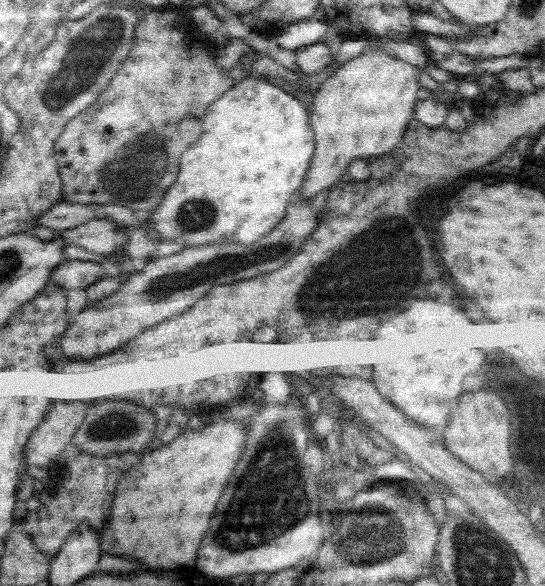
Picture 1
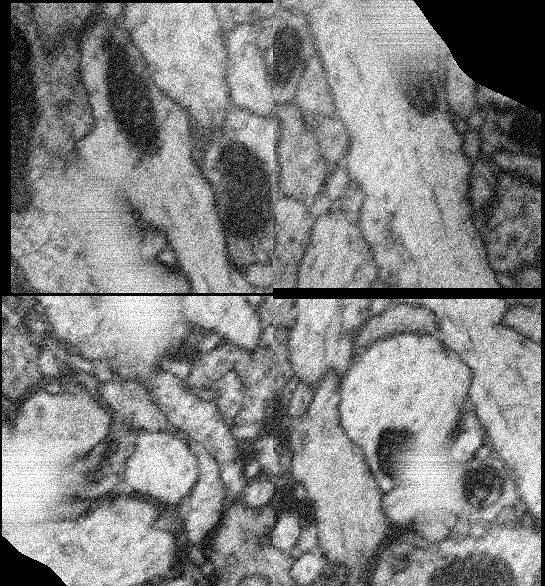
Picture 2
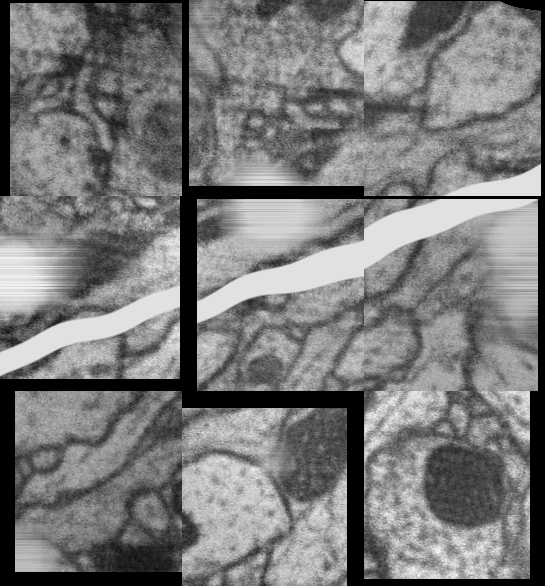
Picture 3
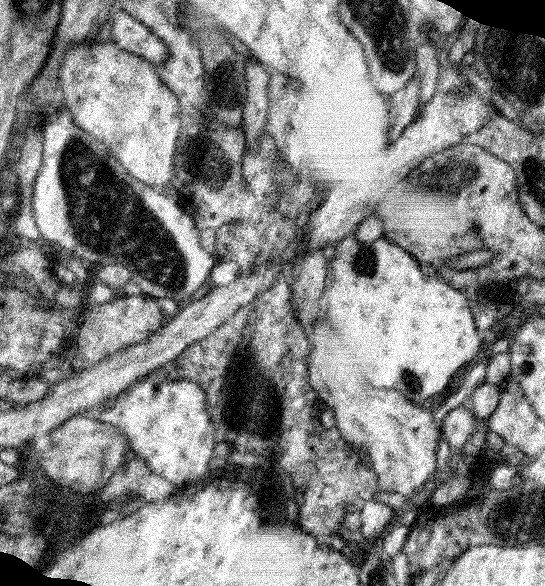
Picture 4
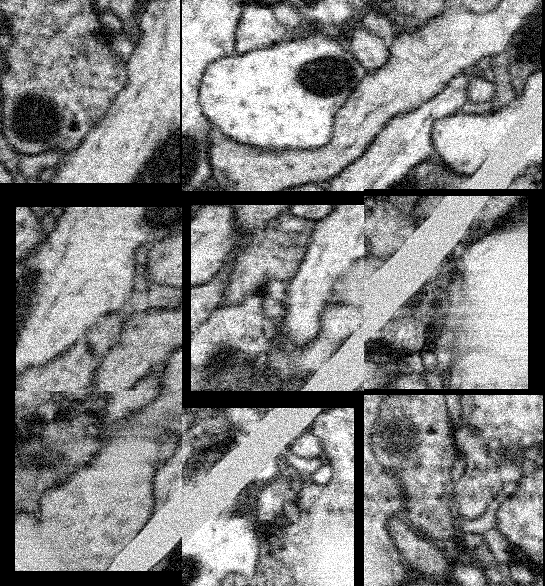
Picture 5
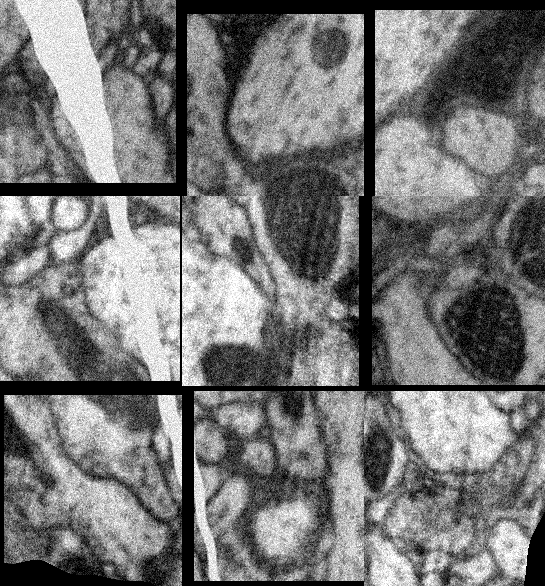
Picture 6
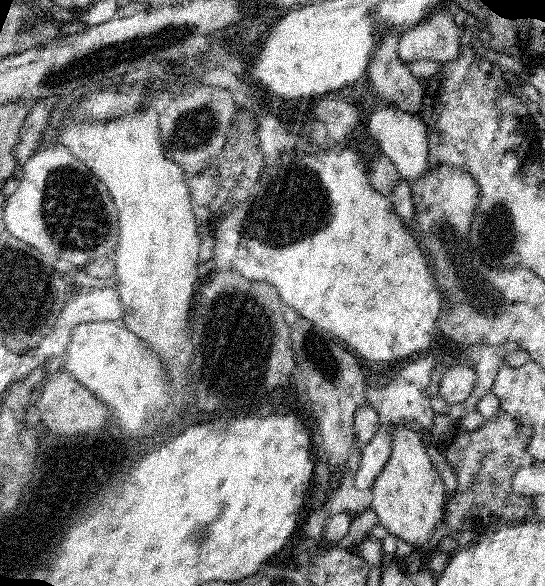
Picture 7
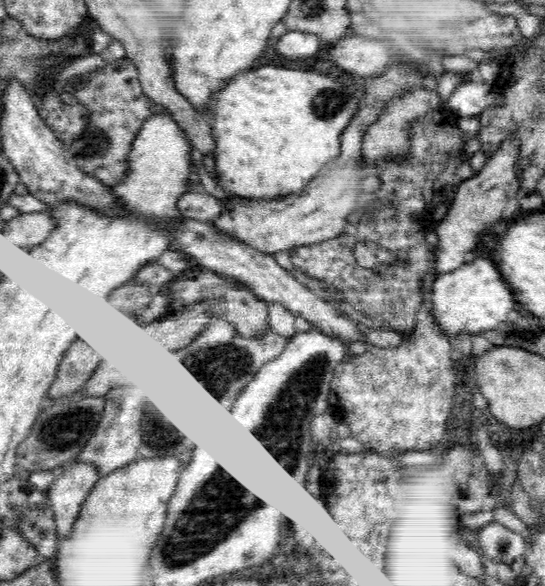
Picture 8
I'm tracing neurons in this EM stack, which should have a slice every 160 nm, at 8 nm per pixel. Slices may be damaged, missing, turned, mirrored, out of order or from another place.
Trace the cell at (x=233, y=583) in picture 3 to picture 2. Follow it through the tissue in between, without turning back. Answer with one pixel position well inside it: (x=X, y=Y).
(x=469, y=437)

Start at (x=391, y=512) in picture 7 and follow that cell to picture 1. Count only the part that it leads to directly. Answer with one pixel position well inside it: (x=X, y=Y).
(x=362, y=112)

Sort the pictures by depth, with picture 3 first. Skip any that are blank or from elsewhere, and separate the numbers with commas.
3, 5, 2, 8, 4, 1, 6, 7

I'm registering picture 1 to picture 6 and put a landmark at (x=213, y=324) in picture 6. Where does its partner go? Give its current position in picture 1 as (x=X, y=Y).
(x=218, y=216)

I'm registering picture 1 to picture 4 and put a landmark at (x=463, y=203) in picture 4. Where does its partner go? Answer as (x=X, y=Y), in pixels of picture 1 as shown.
(x=119, y=137)

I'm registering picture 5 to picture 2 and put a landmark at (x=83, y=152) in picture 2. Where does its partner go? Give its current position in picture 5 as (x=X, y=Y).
(x=268, y=566)

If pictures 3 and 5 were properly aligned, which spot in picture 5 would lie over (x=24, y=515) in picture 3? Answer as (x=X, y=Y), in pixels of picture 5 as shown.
(x=503, y=31)

